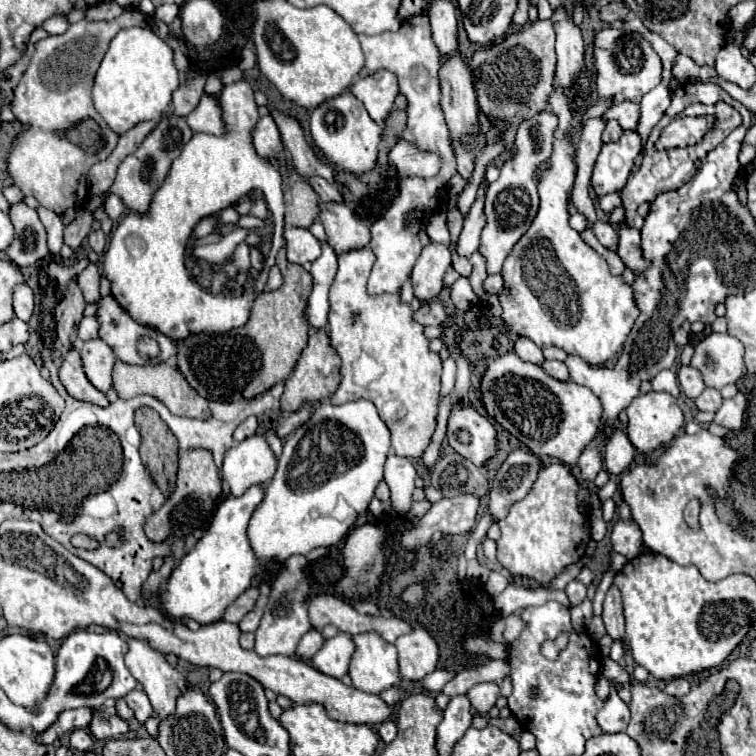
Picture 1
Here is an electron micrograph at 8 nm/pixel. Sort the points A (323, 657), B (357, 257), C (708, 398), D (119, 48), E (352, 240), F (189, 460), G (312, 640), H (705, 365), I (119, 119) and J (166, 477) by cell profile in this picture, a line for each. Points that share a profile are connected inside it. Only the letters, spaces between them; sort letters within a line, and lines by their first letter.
A
B
C
D I
E
F
G
H
J

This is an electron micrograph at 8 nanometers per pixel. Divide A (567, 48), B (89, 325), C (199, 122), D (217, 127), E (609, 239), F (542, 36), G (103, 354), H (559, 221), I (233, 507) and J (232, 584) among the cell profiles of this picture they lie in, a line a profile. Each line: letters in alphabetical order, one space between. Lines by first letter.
A
B
C D
E
F
G
H
I J

